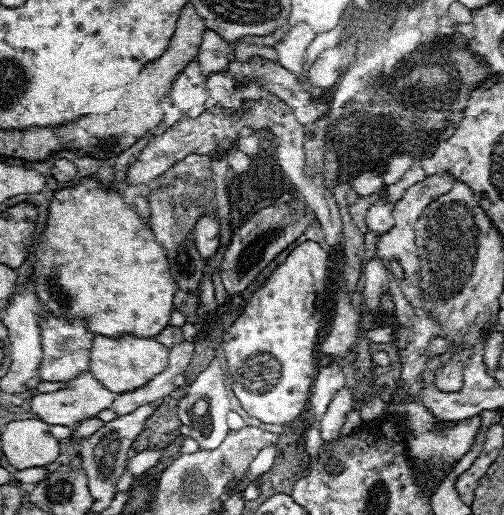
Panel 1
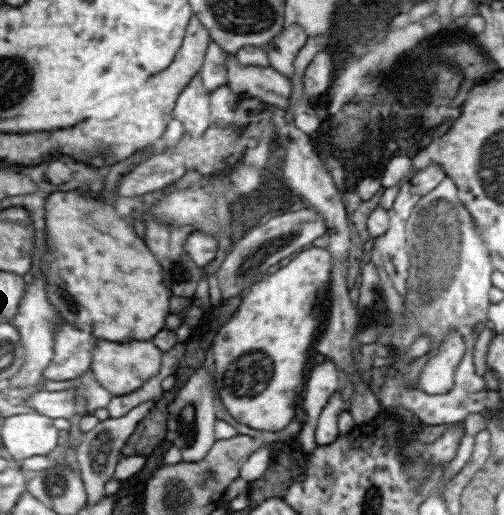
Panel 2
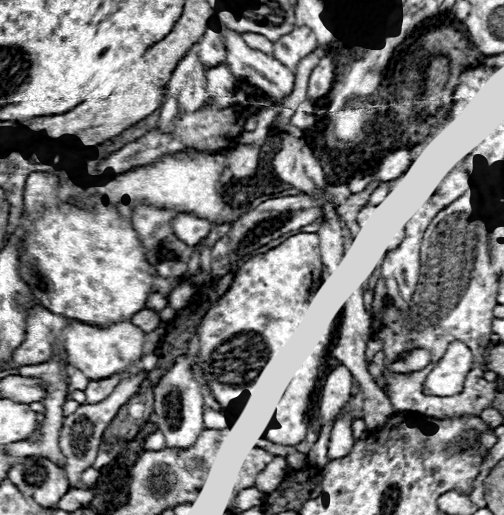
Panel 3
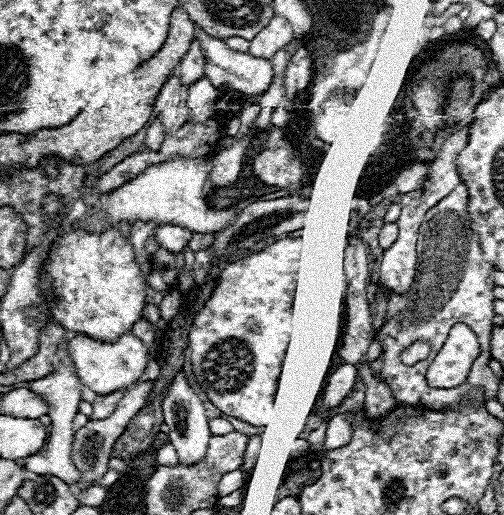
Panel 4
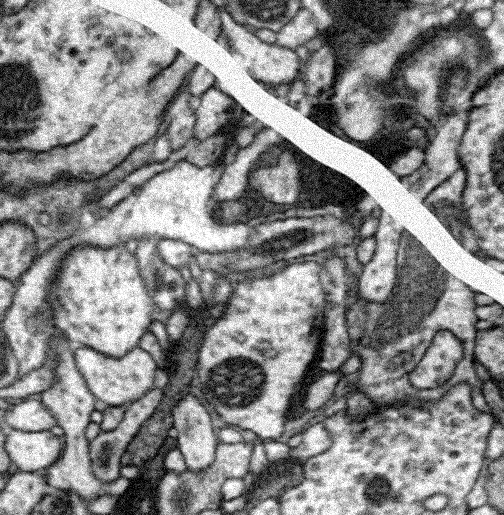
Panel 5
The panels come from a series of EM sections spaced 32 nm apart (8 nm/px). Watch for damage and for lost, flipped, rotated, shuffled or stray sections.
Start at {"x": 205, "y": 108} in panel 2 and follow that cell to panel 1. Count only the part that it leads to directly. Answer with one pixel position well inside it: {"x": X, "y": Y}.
{"x": 190, "y": 94}

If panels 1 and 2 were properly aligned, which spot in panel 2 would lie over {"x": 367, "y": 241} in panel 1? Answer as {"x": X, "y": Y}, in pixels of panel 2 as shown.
{"x": 367, "y": 242}

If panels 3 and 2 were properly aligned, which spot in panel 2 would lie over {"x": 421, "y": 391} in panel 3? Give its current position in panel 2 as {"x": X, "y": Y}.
{"x": 409, "y": 387}

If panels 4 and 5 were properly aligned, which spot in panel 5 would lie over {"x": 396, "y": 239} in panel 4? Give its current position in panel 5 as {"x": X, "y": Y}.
{"x": 375, "y": 250}

